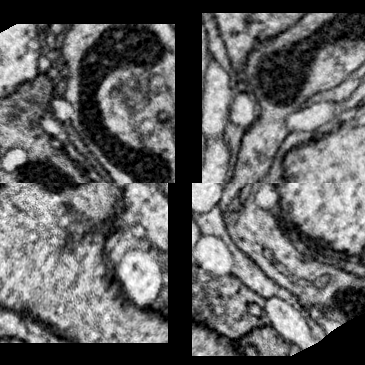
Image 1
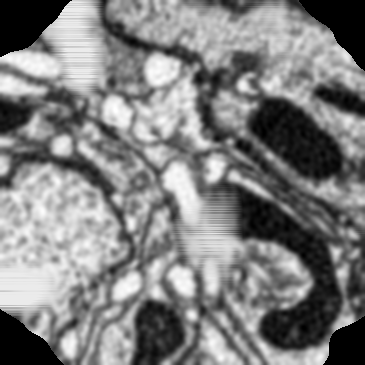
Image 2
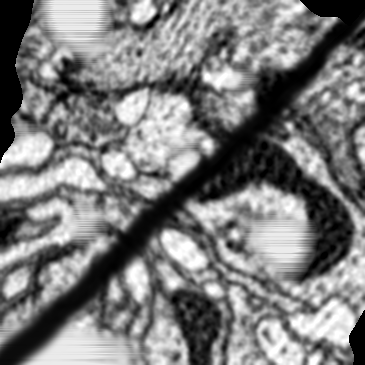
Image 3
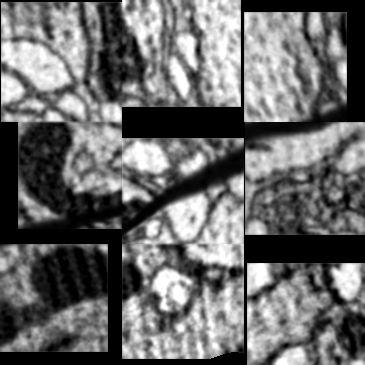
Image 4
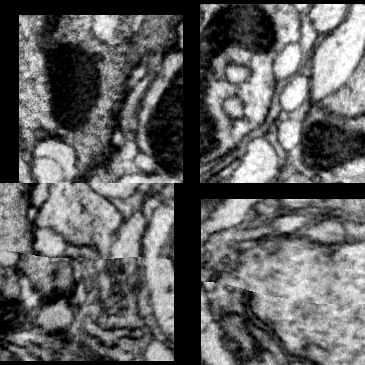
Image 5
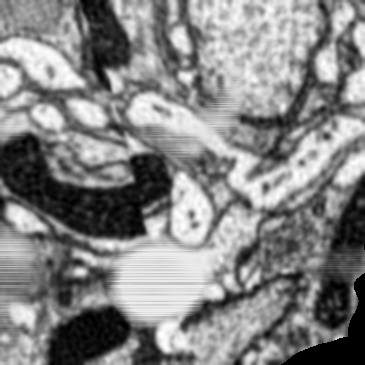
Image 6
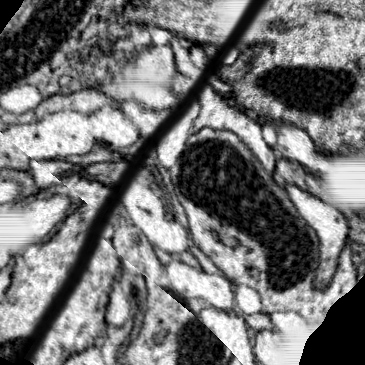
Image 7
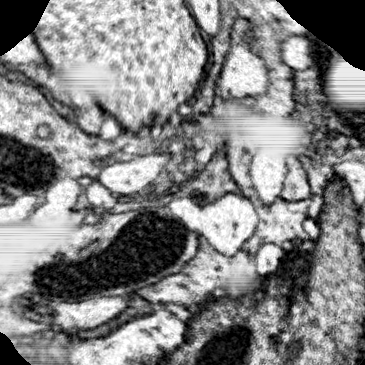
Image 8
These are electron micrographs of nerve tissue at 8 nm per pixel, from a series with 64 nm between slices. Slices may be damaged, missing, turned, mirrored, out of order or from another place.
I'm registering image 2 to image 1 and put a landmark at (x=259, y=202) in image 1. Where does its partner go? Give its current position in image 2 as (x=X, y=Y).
(x=119, y=191)

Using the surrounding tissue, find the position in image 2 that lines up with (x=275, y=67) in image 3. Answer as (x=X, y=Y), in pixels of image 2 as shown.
(x=289, y=100)

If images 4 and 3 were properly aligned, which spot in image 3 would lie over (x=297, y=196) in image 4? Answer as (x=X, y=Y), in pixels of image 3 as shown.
(x=86, y=126)

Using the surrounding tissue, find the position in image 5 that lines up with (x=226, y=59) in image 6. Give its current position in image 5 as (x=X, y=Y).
(x=299, y=271)

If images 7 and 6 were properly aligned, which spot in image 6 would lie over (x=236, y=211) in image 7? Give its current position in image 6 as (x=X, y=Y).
(x=102, y=196)

